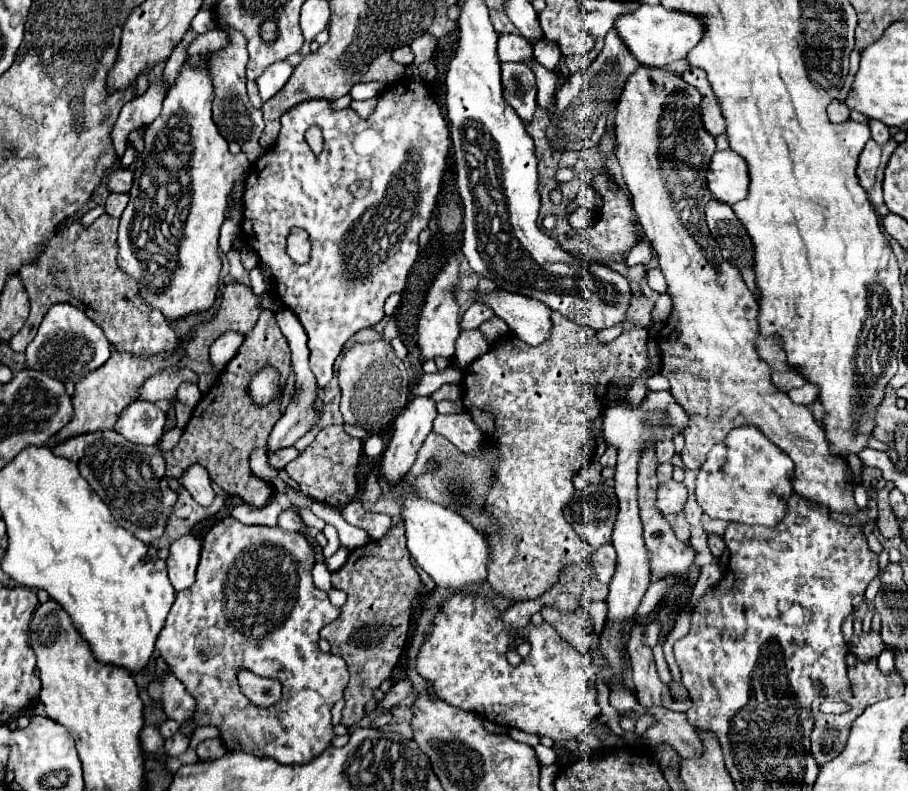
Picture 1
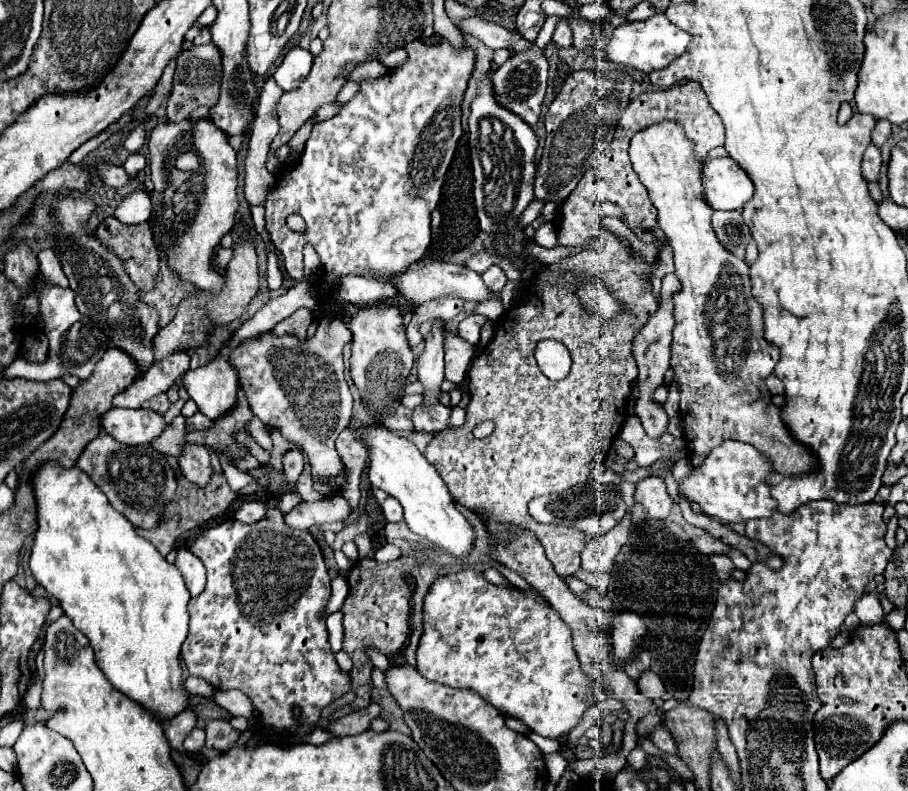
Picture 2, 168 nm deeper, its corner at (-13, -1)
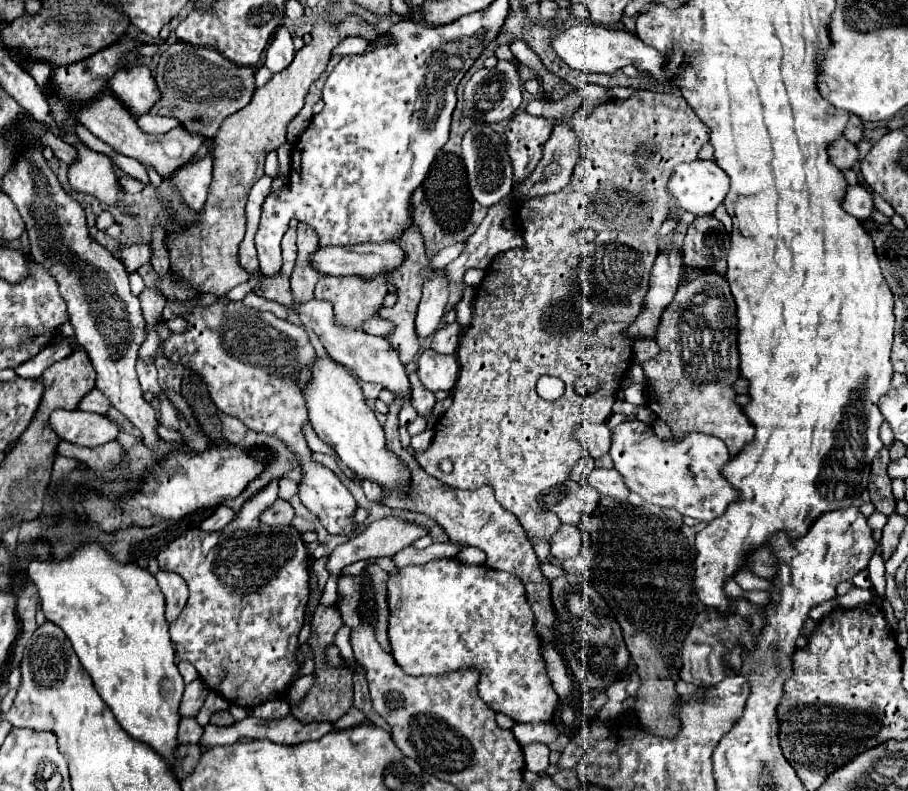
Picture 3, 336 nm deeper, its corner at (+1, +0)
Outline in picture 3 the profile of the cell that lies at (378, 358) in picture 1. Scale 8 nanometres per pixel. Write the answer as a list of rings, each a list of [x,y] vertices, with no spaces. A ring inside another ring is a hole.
[[[323,276],[315,286],[315,298],[329,300],[335,310],[337,324],[361,330],[361,324],[371,318],[379,316],[383,308],[383,298],[389,292],[385,276],[377,276],[377,280],[361,280],[361,276]]]

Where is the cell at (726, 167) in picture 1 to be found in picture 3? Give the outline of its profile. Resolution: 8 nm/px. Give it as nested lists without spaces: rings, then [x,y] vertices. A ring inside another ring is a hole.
[[[695,160],[679,164],[673,170],[667,190],[683,210],[695,216],[707,216],[727,196],[729,176],[713,160]]]

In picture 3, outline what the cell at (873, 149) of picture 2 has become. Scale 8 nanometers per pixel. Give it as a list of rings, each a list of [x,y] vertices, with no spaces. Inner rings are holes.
[[[837,138],[837,140],[833,140],[833,142],[829,144],[827,152],[829,152],[829,160],[831,160],[831,164],[837,166],[839,170],[847,170],[847,168],[851,168],[853,162],[859,158],[857,148],[855,148],[851,142],[847,142],[845,138]]]

